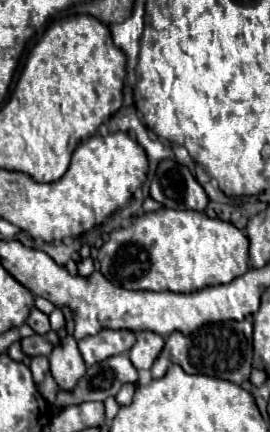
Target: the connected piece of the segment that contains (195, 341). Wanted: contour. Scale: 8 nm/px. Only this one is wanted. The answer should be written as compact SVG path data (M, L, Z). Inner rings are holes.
M228 320L228 322L216 322L206 324L192 332L190 336L184 336L180 332L172 332L166 338L166 344L156 358L152 366L152 378L162 378L170 364L180 364L184 372L188 374L206 374L230 380L234 384L242 384L248 380L252 370L252 334L250 334L250 322L248 320Z

